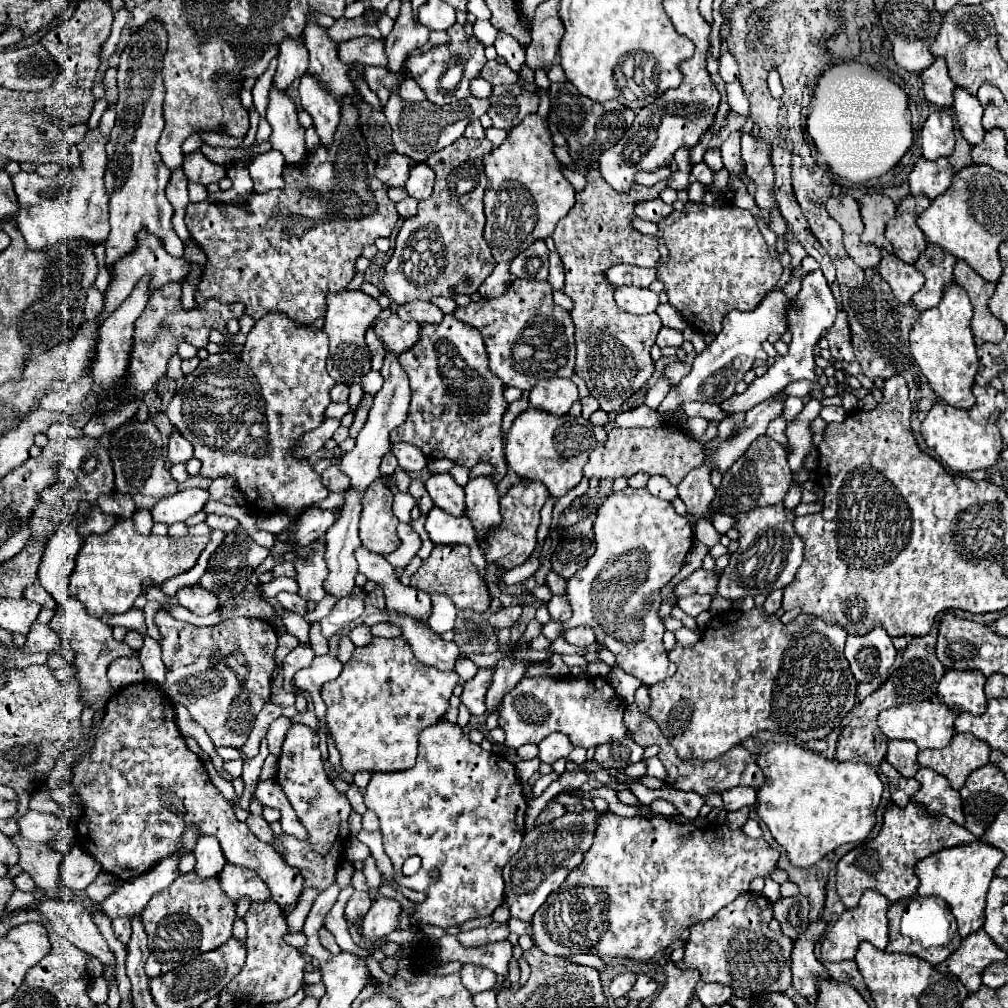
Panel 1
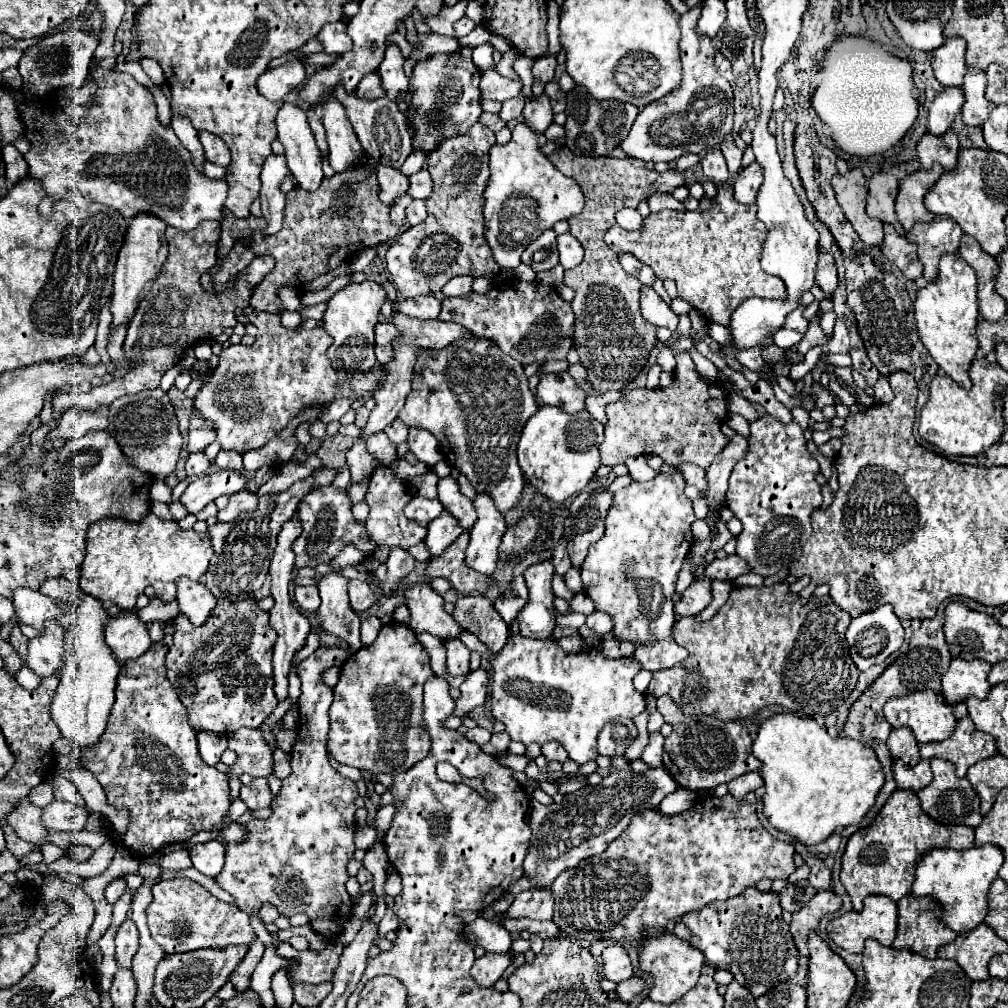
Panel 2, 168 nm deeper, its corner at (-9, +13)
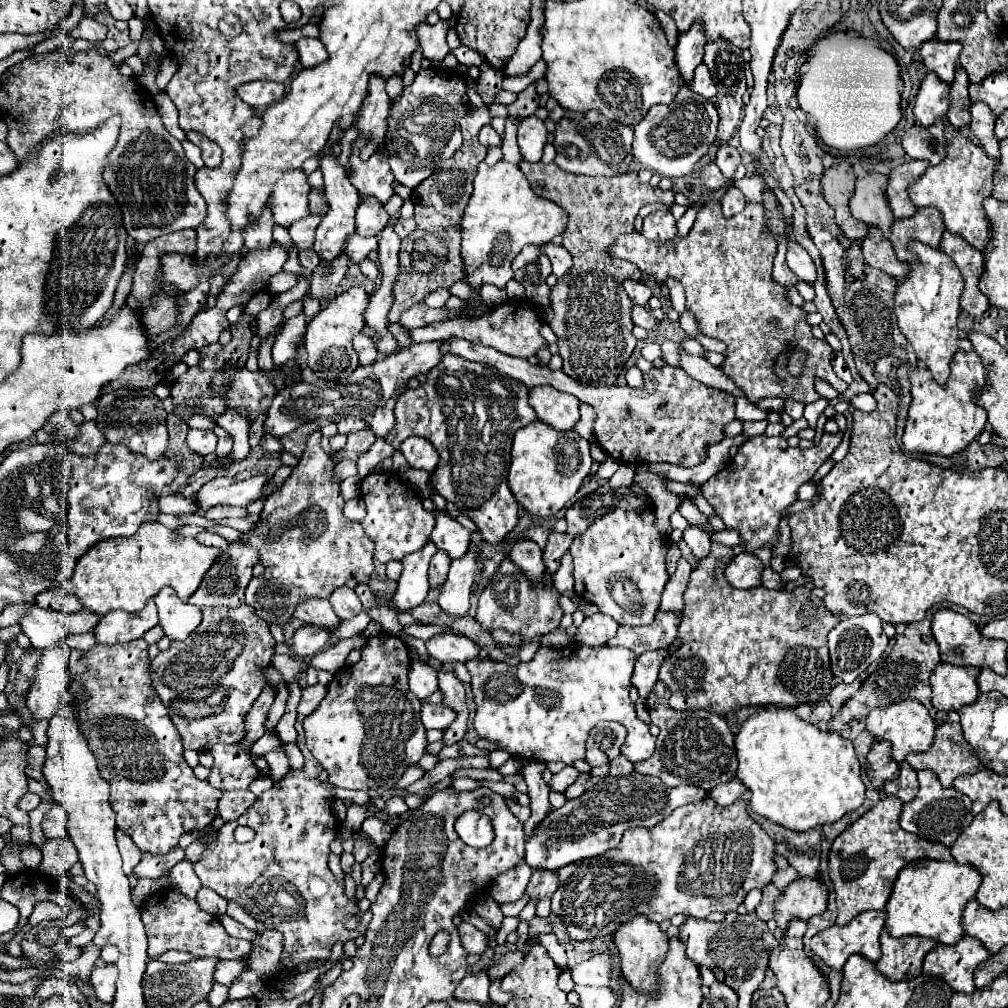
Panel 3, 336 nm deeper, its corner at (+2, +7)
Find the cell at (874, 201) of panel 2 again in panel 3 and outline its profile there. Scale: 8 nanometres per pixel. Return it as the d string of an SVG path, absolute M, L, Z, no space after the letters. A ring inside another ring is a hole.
M871 172L865 178L857 180L855 194L849 206L855 220L865 222L867 226L877 226L887 238L895 218L893 212L889 210L885 188L887 188L887 178L877 172Z

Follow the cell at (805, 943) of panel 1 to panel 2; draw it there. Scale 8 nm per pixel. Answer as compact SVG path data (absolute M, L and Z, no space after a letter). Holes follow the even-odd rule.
M818 890L812 900L808 900L800 910L792 914L790 922L790 934L794 938L794 944L800 952L800 956L808 958L808 936L812 930L818 930L820 920L826 914L834 914L836 910L842 908L840 896L836 896L832 890Z

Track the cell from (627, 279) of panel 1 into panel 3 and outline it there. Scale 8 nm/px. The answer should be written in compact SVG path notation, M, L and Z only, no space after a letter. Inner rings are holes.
M625 280L623 282L623 288L625 292L629 294L629 298L639 304L639 306L645 306L649 302L649 298L653 296L651 288L645 284L645 282L631 282L631 280Z

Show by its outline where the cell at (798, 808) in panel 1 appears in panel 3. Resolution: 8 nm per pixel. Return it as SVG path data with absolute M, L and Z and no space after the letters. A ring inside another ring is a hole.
M769 708L755 712L741 724L739 734L735 736L735 748L739 760L737 776L751 790L751 810L787 830L809 832L833 824L865 802L865 784L861 780L861 766L853 744L835 732L821 732L817 726L797 718L793 710Z

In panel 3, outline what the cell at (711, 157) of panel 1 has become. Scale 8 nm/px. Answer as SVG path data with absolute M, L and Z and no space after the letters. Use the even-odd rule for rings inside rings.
M727 144L717 148L715 164L719 166L721 174L725 174L725 178L733 180L733 174L735 174L735 168L737 168L739 162L741 162L741 156L739 156L739 152L737 152L735 148L731 148L731 146L727 146Z

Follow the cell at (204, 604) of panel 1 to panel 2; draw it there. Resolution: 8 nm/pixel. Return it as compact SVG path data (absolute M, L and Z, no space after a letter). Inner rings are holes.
M188 578L176 582L176 600L180 614L184 614L194 626L202 626L216 606L216 598L208 588L204 588L202 582L192 582Z

